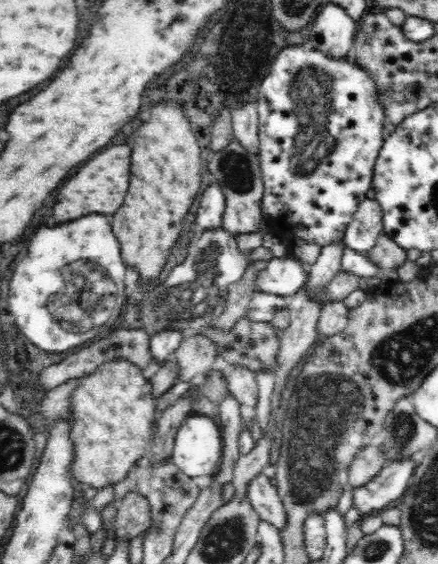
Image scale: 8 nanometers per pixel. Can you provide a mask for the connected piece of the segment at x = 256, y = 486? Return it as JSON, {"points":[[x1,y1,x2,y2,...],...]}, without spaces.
{"points":[[260,473,248,487,247,495,260,520,274,525,281,538,281,532,286,526,285,507,270,479]]}

